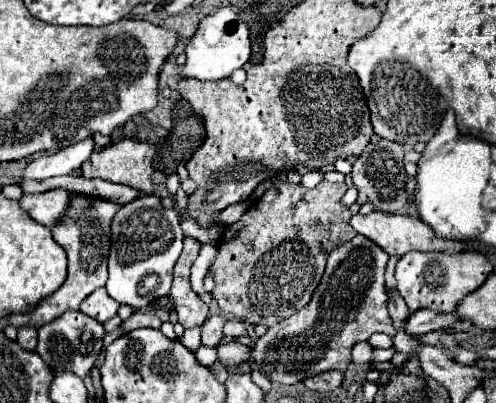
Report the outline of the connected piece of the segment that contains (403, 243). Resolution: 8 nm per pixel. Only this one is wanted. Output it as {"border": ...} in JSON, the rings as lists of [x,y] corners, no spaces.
{"border":[[[370,212],[368,216],[362,214],[354,214],[350,220],[350,226],[362,234],[368,236],[372,242],[376,242],[386,254],[390,256],[404,256],[406,252],[412,250],[422,250],[422,252],[446,252],[446,254],[456,254],[460,250],[464,250],[468,244],[466,242],[458,242],[458,240],[446,240],[446,238],[438,238],[422,220],[418,218],[410,218],[410,216],[402,216],[402,214],[386,214],[386,212]]]}

